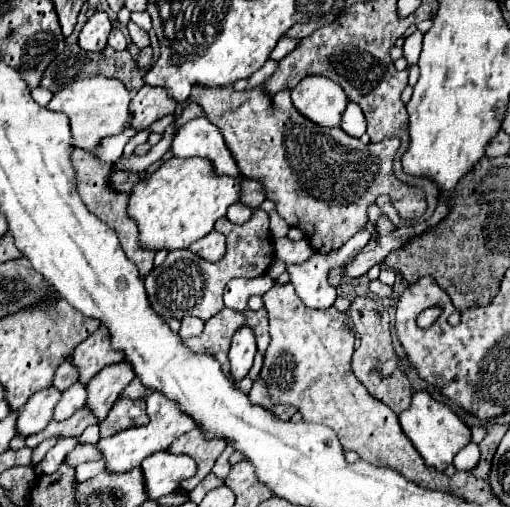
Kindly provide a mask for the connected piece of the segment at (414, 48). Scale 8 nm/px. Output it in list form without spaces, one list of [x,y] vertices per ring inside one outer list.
[[[416,30],[404,40],[404,58],[406,58],[408,66],[418,64],[418,58],[420,58],[420,52],[422,52],[422,38],[424,38],[424,32]]]

